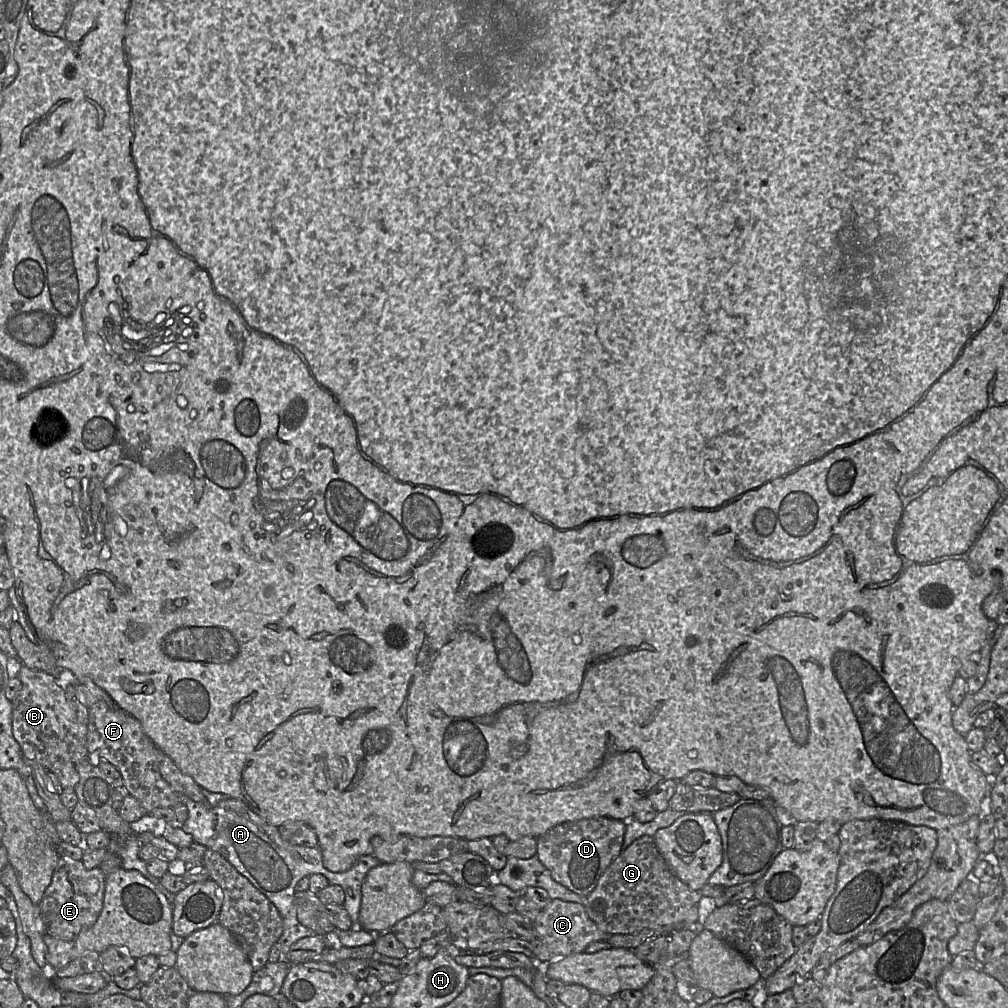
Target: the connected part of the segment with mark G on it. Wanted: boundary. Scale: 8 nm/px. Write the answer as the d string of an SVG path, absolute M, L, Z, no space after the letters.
M651 836L634 840L615 858L600 876L595 888L584 898L584 908L589 918L607 934L637 934L644 929L660 935L689 930L698 920L702 895L677 878L658 851Z

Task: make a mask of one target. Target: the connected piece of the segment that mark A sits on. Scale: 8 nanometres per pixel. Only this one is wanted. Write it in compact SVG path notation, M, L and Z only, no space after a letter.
M227 797L216 806L204 806L191 799L185 799L188 817L181 828L192 835L194 842L218 852L242 876L271 901L279 911L283 920L283 933L277 943L280 943L281 957L284 959L293 943L301 938L312 936L311 931L302 926L296 915L294 903L295 887L298 881L313 874L323 875L329 884L338 885L344 892L343 908L348 913L352 928L347 931L334 929L331 936L331 946L335 942L343 947L359 947L374 943L377 934L370 933L360 927L359 913L361 906L361 888L369 870L380 862L373 855L361 856L354 865L345 872L331 872L323 866L320 848L293 845L282 839L279 830L251 811L242 801Z

